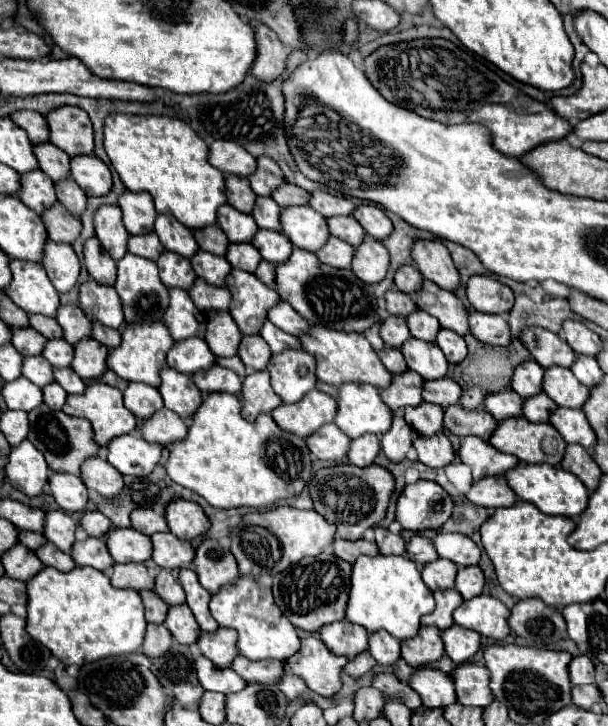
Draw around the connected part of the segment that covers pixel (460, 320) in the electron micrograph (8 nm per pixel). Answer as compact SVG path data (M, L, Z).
M424 279L420 291L414 293L414 303L436 317L444 329L454 329L458 335L468 333L468 311L454 293L438 289L438 285Z

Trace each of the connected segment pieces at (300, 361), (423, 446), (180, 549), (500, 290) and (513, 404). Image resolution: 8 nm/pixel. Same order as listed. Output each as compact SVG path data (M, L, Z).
M284 349L268 363L270 385L284 403L296 403L314 389L316 361L304 349Z
M436 433L434 437L414 437L414 449L418 453L418 461L428 467L446 467L454 459L454 449L444 433Z
M154 533L150 535L154 551L152 561L164 569L178 569L184 565L190 565L194 559L194 547L188 541L182 541L174 537L174 533Z
M472 275L466 283L466 297L480 313L506 315L514 305L514 293L498 279L486 275Z
M512 389L488 395L484 399L484 405L496 421L502 421L506 417L522 415L522 397L518 397L518 393L514 393Z

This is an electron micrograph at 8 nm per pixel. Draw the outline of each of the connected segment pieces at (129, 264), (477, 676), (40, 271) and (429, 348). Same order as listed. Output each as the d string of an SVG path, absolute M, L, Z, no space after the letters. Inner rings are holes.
M126 253L118 261L118 279L116 279L114 287L116 287L116 291L122 299L126 323L132 323L132 321L136 321L136 323L162 321L162 313L168 307L168 289L162 285L160 277L158 277L158 267L156 267L154 261Z
M462 663L450 675L456 685L458 703L486 707L494 699L490 687L488 687L490 673L486 667L476 665L476 663Z
M10 259L10 269L12 269L12 281L4 289L4 293L26 313L40 313L46 317L54 317L60 299L44 267L34 261Z
M410 337L400 351L408 363L408 369L416 371L422 379L440 379L448 371L448 361L434 343Z

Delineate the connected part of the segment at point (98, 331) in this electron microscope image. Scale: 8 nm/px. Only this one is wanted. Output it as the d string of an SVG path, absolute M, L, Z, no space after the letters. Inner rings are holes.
M98 321L92 323L92 339L96 339L98 343L106 345L108 349L114 349L118 343L120 343L120 333L110 329L110 327L104 327L104 325L98 325Z

